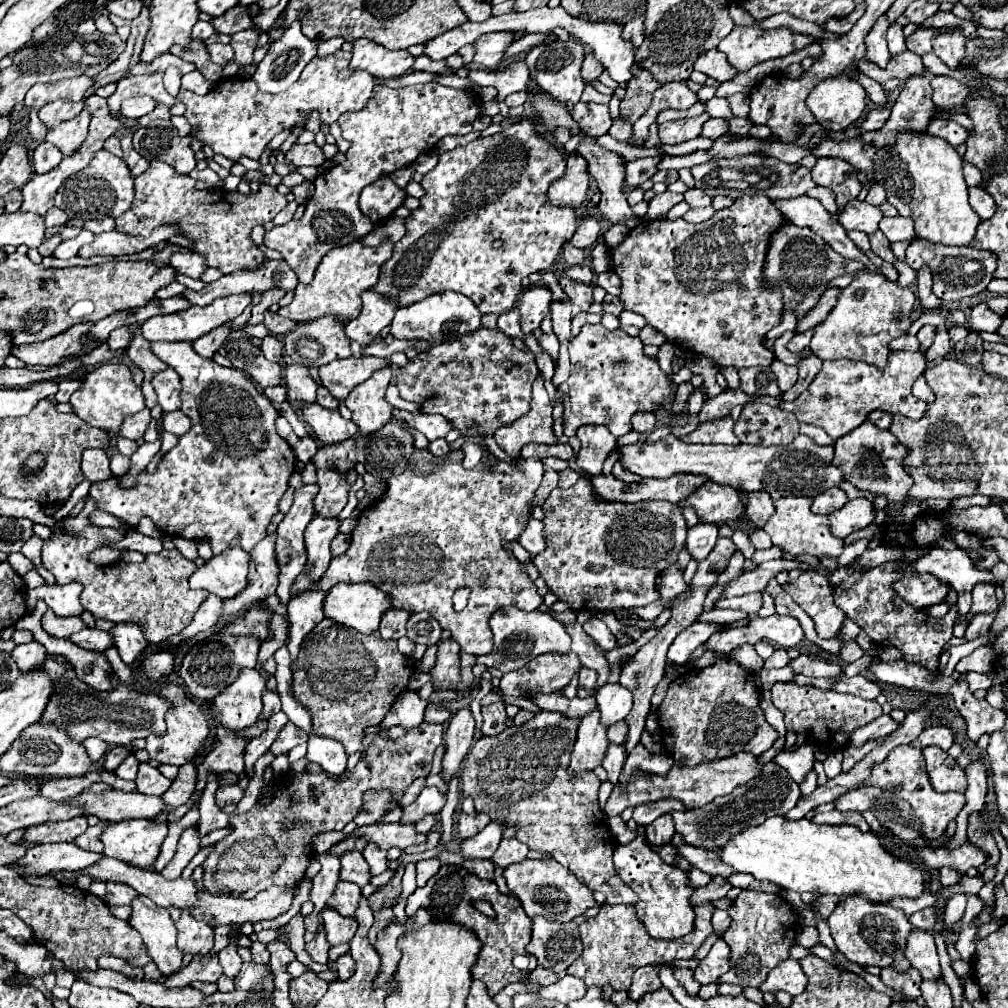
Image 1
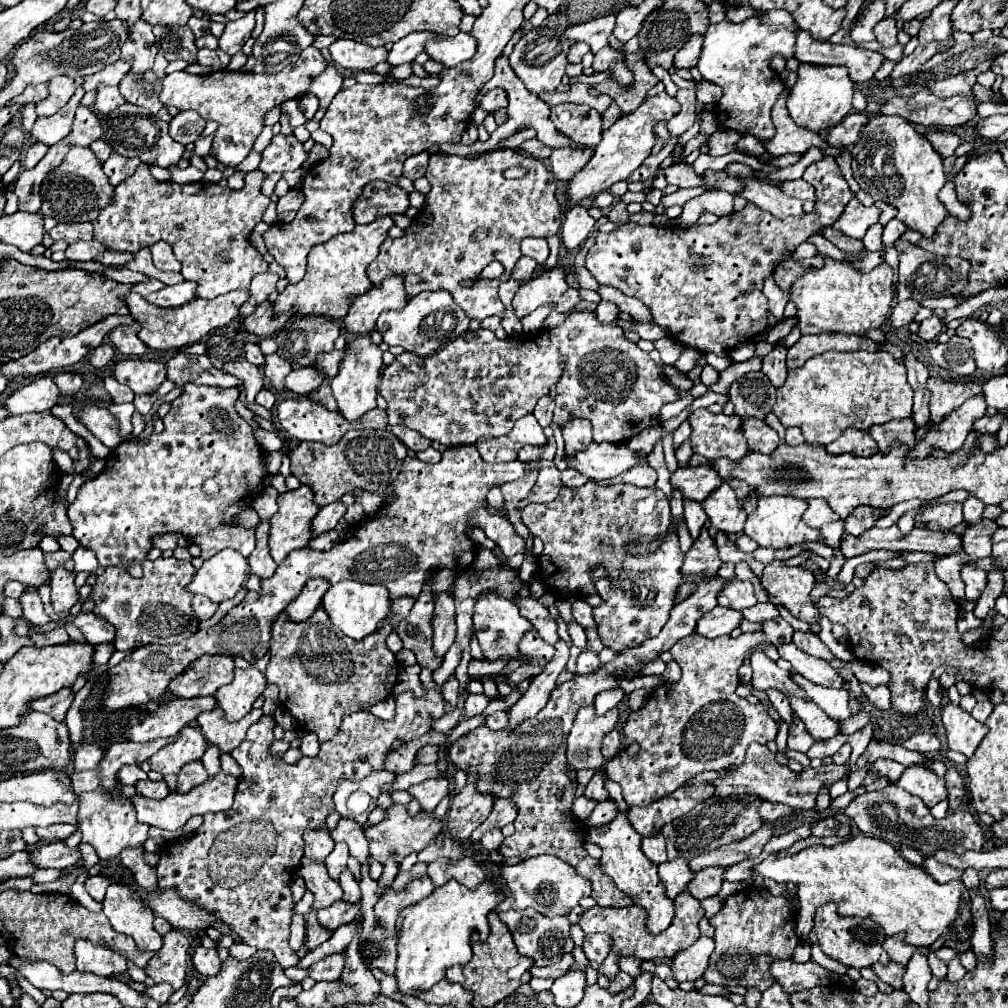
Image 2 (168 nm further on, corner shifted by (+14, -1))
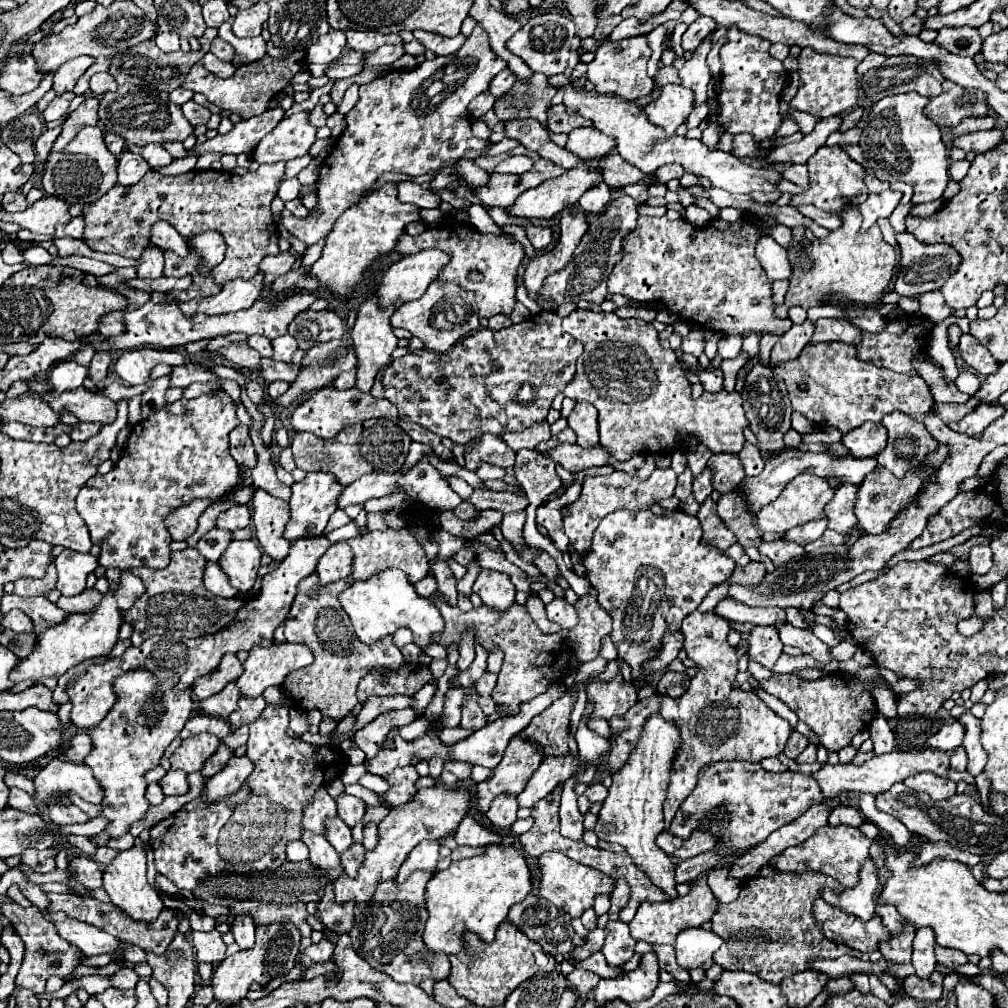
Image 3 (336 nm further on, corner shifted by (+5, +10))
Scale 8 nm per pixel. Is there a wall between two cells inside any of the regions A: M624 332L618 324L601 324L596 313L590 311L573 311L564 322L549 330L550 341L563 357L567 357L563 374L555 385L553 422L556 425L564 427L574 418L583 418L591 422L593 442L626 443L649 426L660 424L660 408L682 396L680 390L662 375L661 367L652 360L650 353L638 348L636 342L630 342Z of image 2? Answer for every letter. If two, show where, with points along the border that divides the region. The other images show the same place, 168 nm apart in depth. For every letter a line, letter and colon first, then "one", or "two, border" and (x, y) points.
A: one

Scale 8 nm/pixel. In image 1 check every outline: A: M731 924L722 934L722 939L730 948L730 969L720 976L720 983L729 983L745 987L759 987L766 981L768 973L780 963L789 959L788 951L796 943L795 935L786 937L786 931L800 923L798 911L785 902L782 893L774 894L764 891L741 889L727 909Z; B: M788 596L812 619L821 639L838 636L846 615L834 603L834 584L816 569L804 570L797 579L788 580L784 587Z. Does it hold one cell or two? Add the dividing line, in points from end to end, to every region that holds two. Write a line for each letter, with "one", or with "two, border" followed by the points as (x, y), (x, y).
A: one
B: one

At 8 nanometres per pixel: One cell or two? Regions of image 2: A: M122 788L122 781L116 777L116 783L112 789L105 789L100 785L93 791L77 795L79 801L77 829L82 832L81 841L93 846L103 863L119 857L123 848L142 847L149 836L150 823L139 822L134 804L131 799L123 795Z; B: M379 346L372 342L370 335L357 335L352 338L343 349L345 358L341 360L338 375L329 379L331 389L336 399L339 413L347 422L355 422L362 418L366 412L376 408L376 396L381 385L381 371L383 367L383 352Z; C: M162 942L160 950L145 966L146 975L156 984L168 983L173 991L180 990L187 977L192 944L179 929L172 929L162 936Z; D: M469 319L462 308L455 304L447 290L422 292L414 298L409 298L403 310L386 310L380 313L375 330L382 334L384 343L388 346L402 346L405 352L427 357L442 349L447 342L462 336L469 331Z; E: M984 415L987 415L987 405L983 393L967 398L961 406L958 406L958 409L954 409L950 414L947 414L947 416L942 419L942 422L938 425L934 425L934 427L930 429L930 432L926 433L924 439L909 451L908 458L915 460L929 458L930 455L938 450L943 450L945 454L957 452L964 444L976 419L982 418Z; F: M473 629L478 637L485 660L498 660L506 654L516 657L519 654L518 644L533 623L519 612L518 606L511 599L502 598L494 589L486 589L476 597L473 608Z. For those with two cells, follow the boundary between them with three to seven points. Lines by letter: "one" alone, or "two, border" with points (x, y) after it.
A: one
B: one
C: one
D: one
E: one
F: one

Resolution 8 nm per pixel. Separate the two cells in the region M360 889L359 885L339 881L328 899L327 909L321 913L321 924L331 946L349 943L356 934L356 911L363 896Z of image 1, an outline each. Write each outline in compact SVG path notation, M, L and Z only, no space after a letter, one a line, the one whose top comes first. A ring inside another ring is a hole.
M339 881L334 894L328 899L327 907L336 910L337 913L355 920L356 911L360 906L362 891L359 885L346 881Z
M331 907L322 911L321 924L326 932L326 940L331 946L349 943L358 930L356 920L343 917Z

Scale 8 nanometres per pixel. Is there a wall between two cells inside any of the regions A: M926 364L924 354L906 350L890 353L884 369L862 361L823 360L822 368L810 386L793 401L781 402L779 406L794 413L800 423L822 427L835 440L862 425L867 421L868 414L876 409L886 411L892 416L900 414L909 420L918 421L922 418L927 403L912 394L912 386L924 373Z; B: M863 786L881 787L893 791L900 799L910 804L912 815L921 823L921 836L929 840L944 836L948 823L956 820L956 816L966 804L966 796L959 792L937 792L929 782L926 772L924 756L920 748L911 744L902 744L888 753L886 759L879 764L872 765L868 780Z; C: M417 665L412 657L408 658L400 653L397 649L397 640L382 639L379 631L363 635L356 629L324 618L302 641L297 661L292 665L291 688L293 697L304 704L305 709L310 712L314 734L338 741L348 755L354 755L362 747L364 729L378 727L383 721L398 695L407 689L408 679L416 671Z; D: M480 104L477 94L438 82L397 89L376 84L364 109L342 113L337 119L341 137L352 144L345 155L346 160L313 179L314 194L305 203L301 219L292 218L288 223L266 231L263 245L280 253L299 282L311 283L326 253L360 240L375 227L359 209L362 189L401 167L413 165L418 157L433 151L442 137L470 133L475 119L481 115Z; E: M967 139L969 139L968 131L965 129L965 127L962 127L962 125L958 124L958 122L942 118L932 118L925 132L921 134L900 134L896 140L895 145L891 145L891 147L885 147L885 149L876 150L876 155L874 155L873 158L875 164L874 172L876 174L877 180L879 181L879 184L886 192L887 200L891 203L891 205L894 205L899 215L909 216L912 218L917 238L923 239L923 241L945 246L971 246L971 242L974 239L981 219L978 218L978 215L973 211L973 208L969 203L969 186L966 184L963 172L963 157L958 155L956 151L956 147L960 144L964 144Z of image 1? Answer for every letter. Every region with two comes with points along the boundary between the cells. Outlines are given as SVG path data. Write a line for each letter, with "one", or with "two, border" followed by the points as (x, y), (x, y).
A: one
B: one
C: one
D: one
E: two, border (925, 131), (927, 134), (943, 138), (955, 148)

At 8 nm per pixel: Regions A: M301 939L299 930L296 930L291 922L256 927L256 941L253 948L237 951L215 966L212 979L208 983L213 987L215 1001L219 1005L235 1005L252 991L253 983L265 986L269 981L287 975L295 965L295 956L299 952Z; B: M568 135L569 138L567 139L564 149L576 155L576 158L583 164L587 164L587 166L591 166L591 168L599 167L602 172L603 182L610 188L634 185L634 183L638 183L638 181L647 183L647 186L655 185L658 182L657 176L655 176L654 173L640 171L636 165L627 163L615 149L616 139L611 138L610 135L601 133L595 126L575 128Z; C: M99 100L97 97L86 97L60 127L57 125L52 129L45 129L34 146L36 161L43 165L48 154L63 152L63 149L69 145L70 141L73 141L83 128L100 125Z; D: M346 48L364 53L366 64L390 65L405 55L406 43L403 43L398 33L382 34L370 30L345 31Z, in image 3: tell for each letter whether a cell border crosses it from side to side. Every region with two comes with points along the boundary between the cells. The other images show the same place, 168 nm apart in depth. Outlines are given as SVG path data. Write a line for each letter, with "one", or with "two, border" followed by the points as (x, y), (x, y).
A: one
B: two, border (614, 149), (605, 156), (582, 162)
C: two, border (60, 126), (60, 132), (50, 147), (50, 153)
D: two, border (402, 42), (385, 43), (364, 54)

